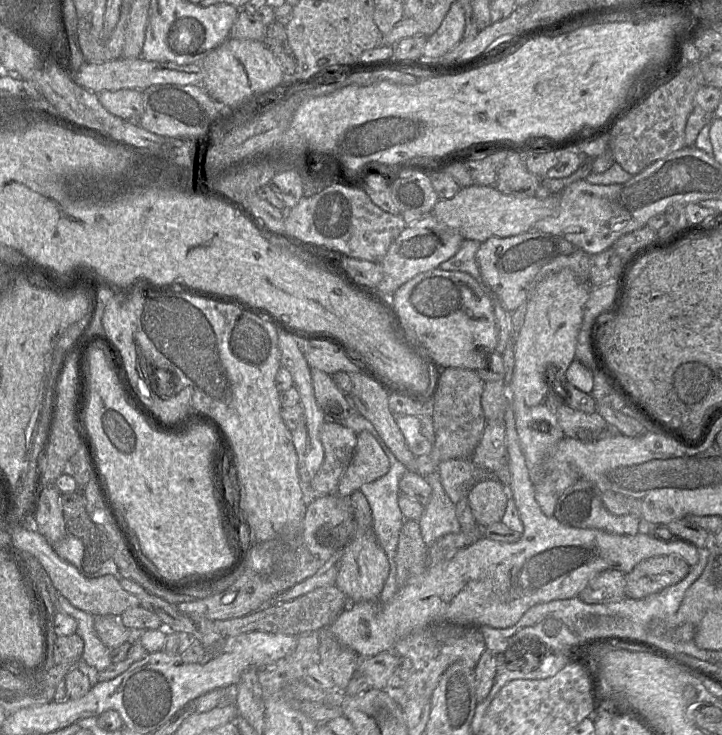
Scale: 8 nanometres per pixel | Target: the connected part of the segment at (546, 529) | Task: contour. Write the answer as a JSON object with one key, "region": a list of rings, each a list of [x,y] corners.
{"region":[[[510,384],[508,385],[508,405],[504,424],[505,442],[512,475],[511,483],[507,487],[507,497],[514,499],[522,521],[524,529],[521,538],[514,543],[502,543],[481,537],[472,545],[459,550],[450,560],[427,567],[422,574],[410,578],[403,586],[399,587],[388,603],[381,604],[379,601],[351,602],[329,626],[329,630],[342,645],[355,651],[360,658],[390,651],[400,639],[430,625],[451,623],[467,626],[471,623],[478,628],[484,625],[499,629],[511,627],[534,605],[577,597],[593,577],[605,570],[616,570],[627,575],[642,561],[660,556],[680,557],[690,567],[698,562],[698,548],[687,540],[676,537],[676,539],[664,541],[649,534],[615,535],[597,529],[574,528],[561,524],[554,516],[544,515],[535,500],[534,485],[520,447]]]}

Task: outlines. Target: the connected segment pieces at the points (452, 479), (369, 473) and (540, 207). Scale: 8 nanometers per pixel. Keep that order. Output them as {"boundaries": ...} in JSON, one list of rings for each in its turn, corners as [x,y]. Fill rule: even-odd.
{"boundaries":[[[[449,459],[438,466],[440,481],[449,499],[457,504],[470,489],[483,479],[493,477],[491,472],[476,466],[469,459]]],[[[362,431],[357,434],[357,444],[352,460],[340,478],[336,493],[349,497],[361,486],[373,482],[389,471],[388,456],[374,436]]],[[[471,185],[460,188],[450,199],[438,200],[431,214],[440,222],[456,230],[463,239],[484,242],[491,237],[511,237],[529,231],[539,220],[551,216],[560,205],[560,193],[539,199],[518,198],[501,193],[495,186]]]]}

